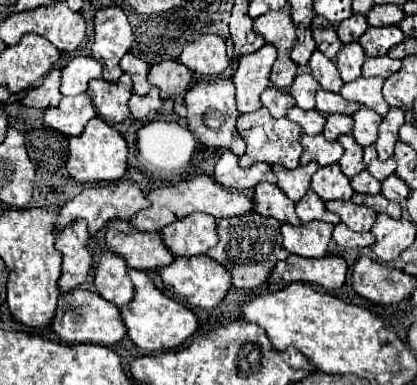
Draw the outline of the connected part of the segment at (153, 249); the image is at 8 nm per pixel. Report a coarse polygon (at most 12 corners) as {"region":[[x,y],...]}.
{"region":[[126,220],[106,226],[106,246],[136,270],[174,260],[160,232],[134,232]]}

